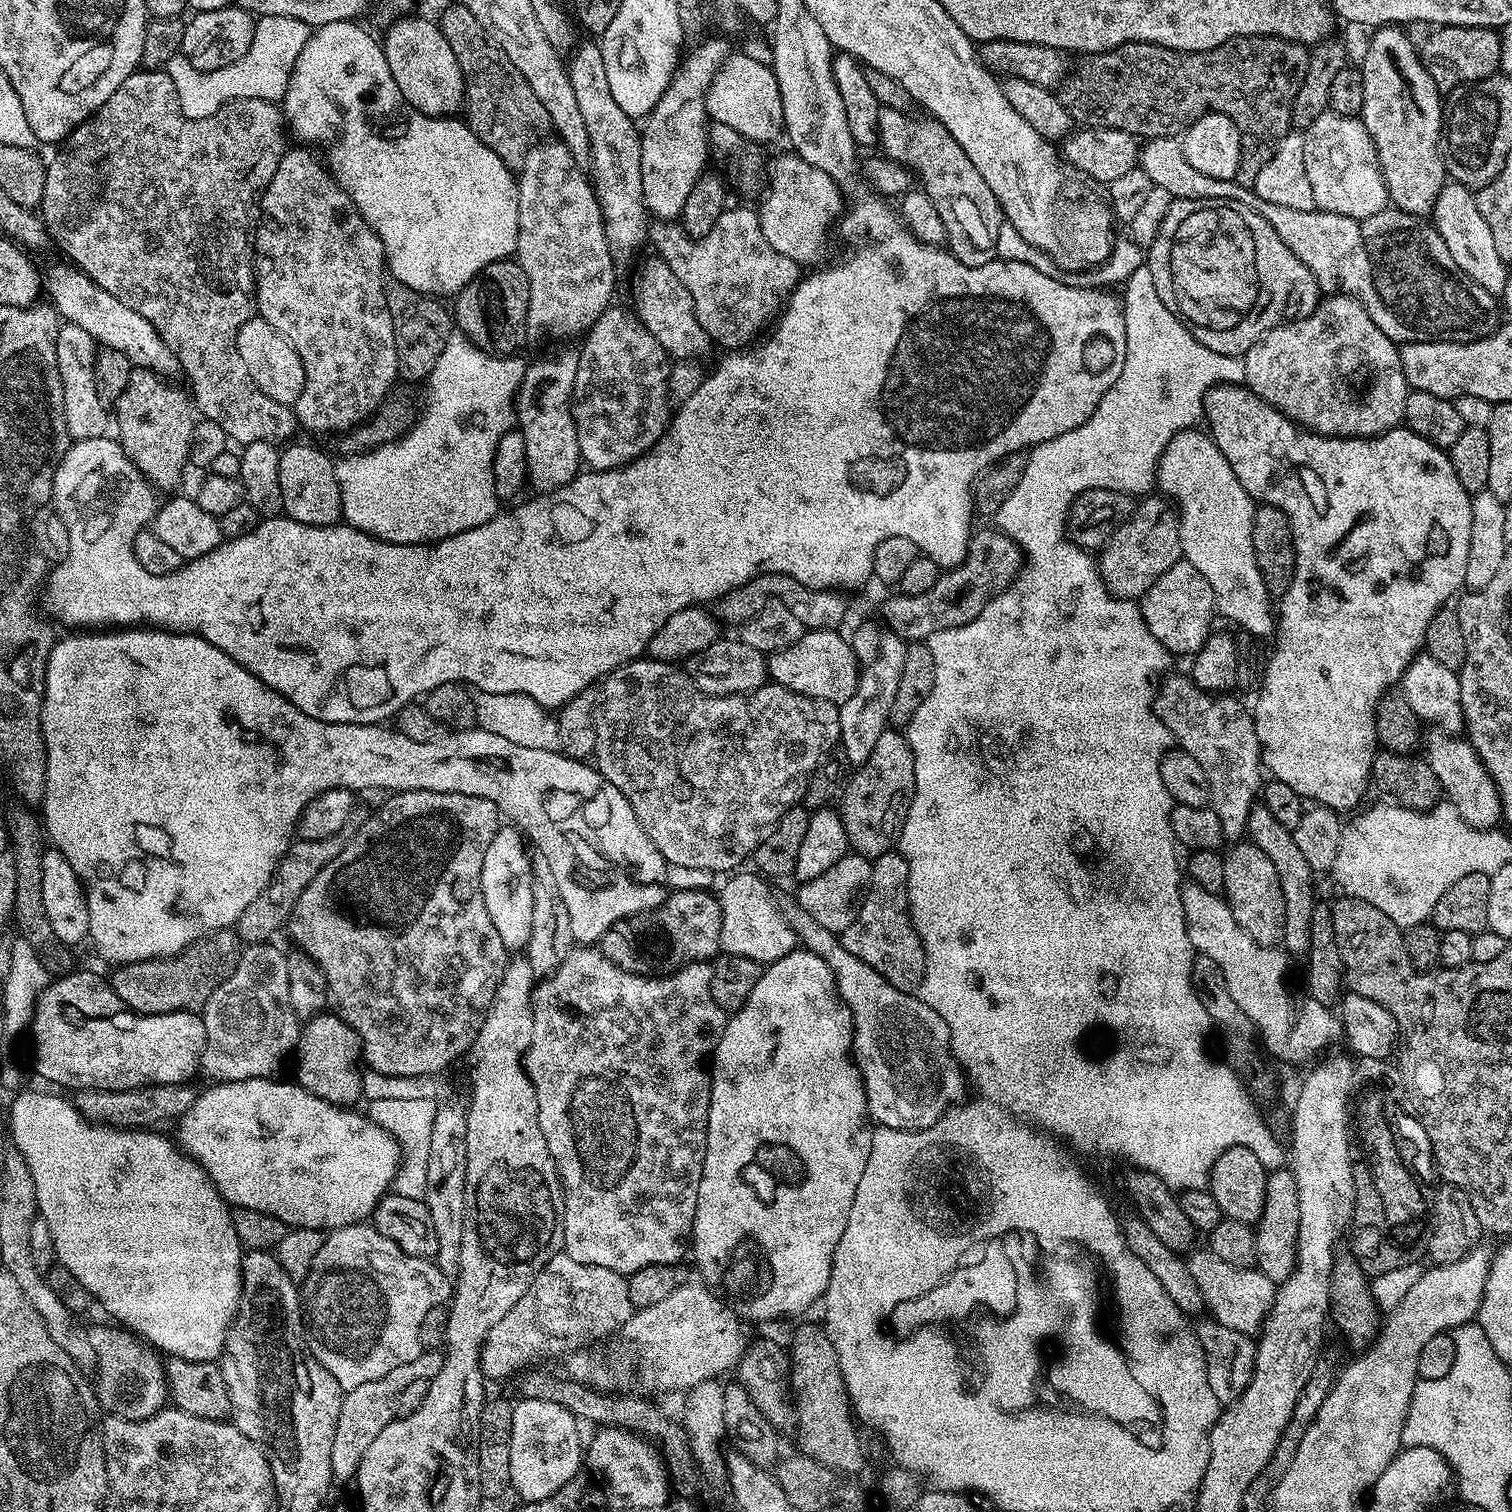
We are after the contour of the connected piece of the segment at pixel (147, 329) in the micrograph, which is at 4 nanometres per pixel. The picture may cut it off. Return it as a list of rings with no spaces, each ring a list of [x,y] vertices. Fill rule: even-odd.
[[[71,263],[52,264],[46,268],[46,294],[50,297],[50,303],[61,317],[67,323],[74,326],[82,326],[82,330],[86,330],[86,334],[90,334],[90,338],[96,340],[97,345],[105,348],[113,348],[126,354],[126,358],[130,358],[130,362],[137,368],[149,368],[151,372],[159,372],[162,376],[170,376],[168,374],[179,371],[177,356],[170,350],[169,344],[161,338],[158,330],[150,322],[146,322],[146,318],[142,318],[142,314],[138,314],[138,310],[130,310],[130,306],[126,306],[126,302],[122,302],[118,298],[114,298],[114,294],[110,294],[106,290],[102,290],[102,286],[98,286],[84,272],[74,267]]]

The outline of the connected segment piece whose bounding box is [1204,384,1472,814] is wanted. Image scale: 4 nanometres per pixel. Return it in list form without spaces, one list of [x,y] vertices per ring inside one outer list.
[[[1219,384],[1211,388],[1204,396],[1204,420],[1213,442],[1218,450],[1222,450],[1226,462],[1230,462],[1230,470],[1234,470],[1238,482],[1242,482],[1246,494],[1250,494],[1253,501],[1272,504],[1288,515],[1292,541],[1296,547],[1296,569],[1290,582],[1290,590],[1286,590],[1286,594],[1278,600],[1278,623],[1274,633],[1276,649],[1264,668],[1260,697],[1256,700],[1256,708],[1254,707],[1260,759],[1263,767],[1267,771],[1269,768],[1275,779],[1286,782],[1286,786],[1292,787],[1305,801],[1333,808],[1341,814],[1351,813],[1357,807],[1355,804],[1363,798],[1364,791],[1370,788],[1372,763],[1378,751],[1376,704],[1393,686],[1399,685],[1406,666],[1410,666],[1414,657],[1421,655],[1430,618],[1434,618],[1436,611],[1445,607],[1464,588],[1466,554],[1470,554],[1468,527],[1472,513],[1472,496],[1462,486],[1462,482],[1456,481],[1454,466],[1448,462],[1447,451],[1414,434],[1407,426],[1397,426],[1381,436],[1367,438],[1319,436],[1317,432],[1301,430],[1278,410],[1274,410],[1274,406],[1262,402],[1262,398],[1258,398],[1240,384]]]

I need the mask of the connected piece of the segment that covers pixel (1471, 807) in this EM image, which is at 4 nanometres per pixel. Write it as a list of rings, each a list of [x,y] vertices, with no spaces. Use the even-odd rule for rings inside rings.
[[[1432,730],[1423,737],[1422,752],[1426,757],[1430,770],[1440,783],[1440,791],[1452,804],[1464,821],[1475,828],[1495,829],[1502,820],[1500,792],[1496,788],[1492,775],[1480,761],[1480,756],[1472,749],[1467,739],[1459,738],[1451,732]],[[1497,823],[1497,824],[1496,824]]]

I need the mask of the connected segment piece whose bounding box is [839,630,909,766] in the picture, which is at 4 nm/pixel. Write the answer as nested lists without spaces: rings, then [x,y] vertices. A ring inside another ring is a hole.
[[[889,630],[885,631],[882,638],[882,647],[878,650],[878,658],[874,658],[874,662],[863,665],[860,681],[854,690],[854,694],[850,694],[850,698],[845,704],[839,705],[839,743],[842,745],[842,748],[844,744],[844,756],[852,763],[852,766],[859,766],[867,762],[874,750],[874,746],[878,743],[878,738],[882,738],[882,734],[889,727],[894,698],[898,695],[898,682],[902,682],[902,666],[906,666],[906,650],[908,645],[909,641],[900,637],[897,633]]]

